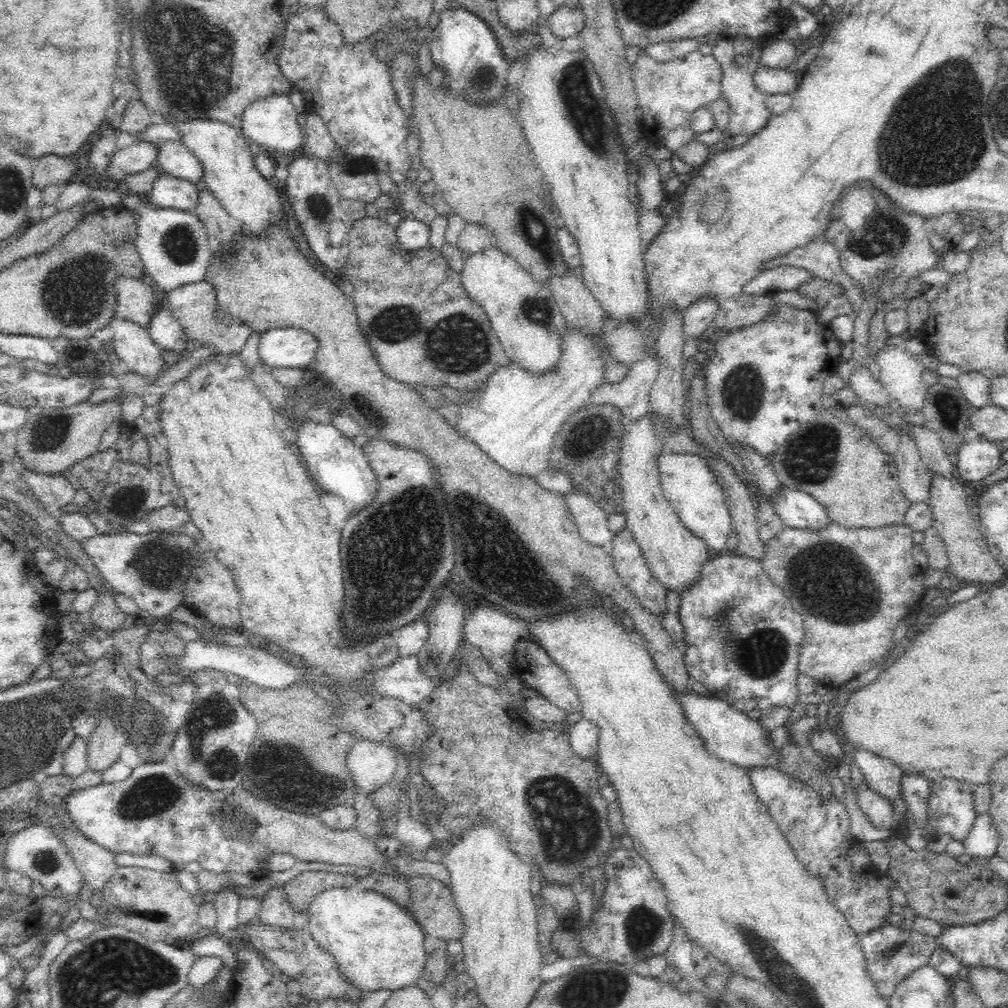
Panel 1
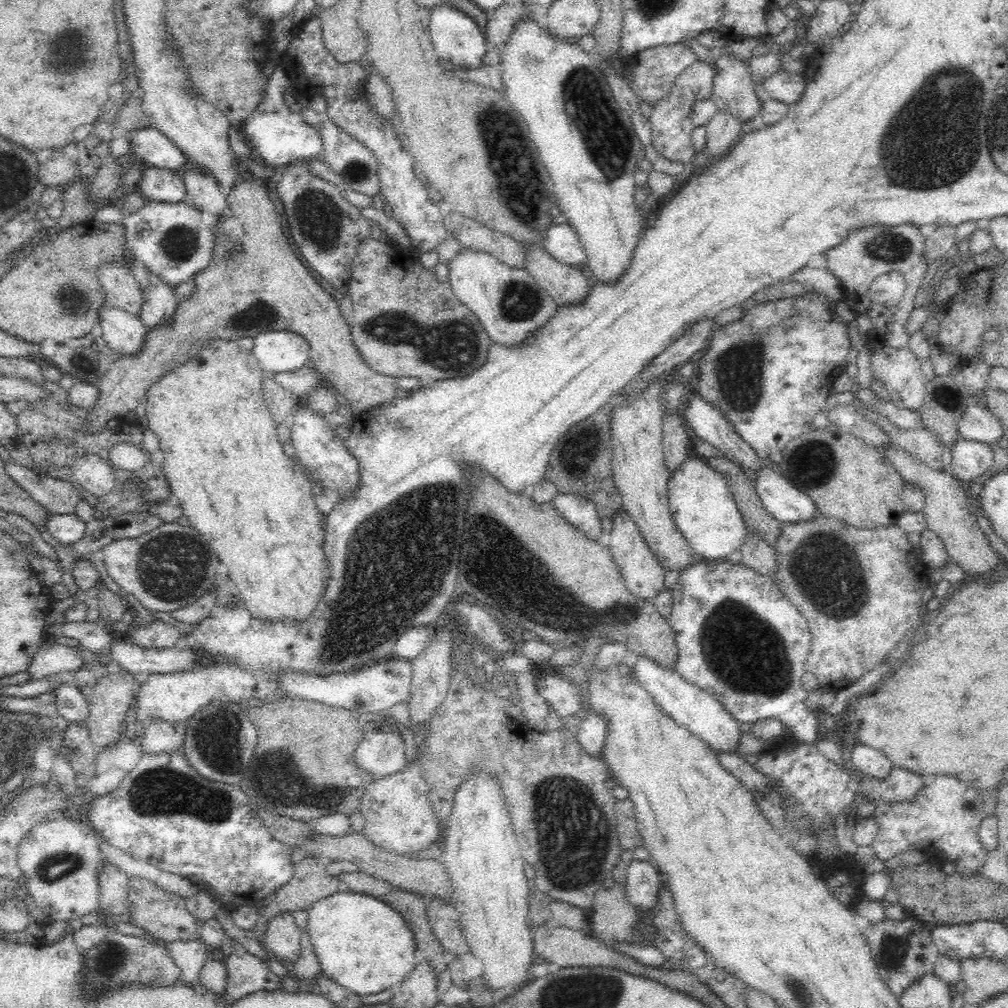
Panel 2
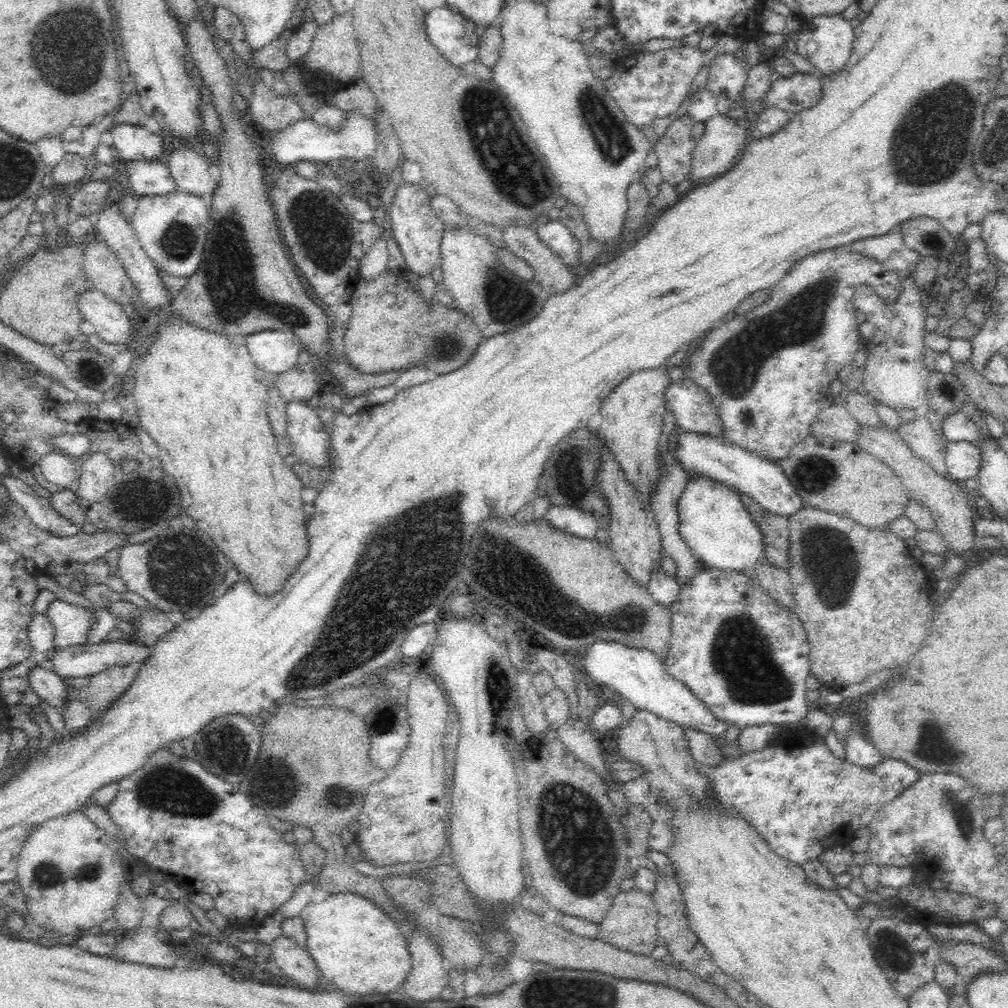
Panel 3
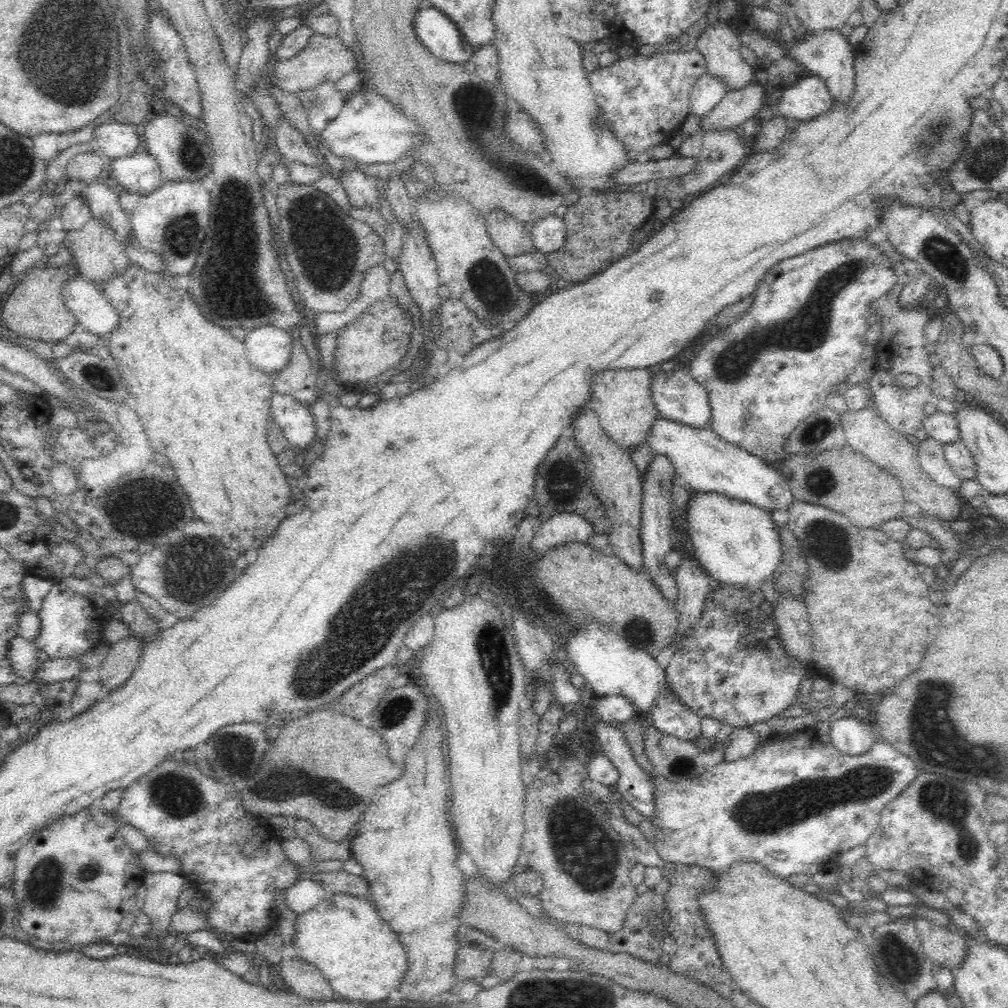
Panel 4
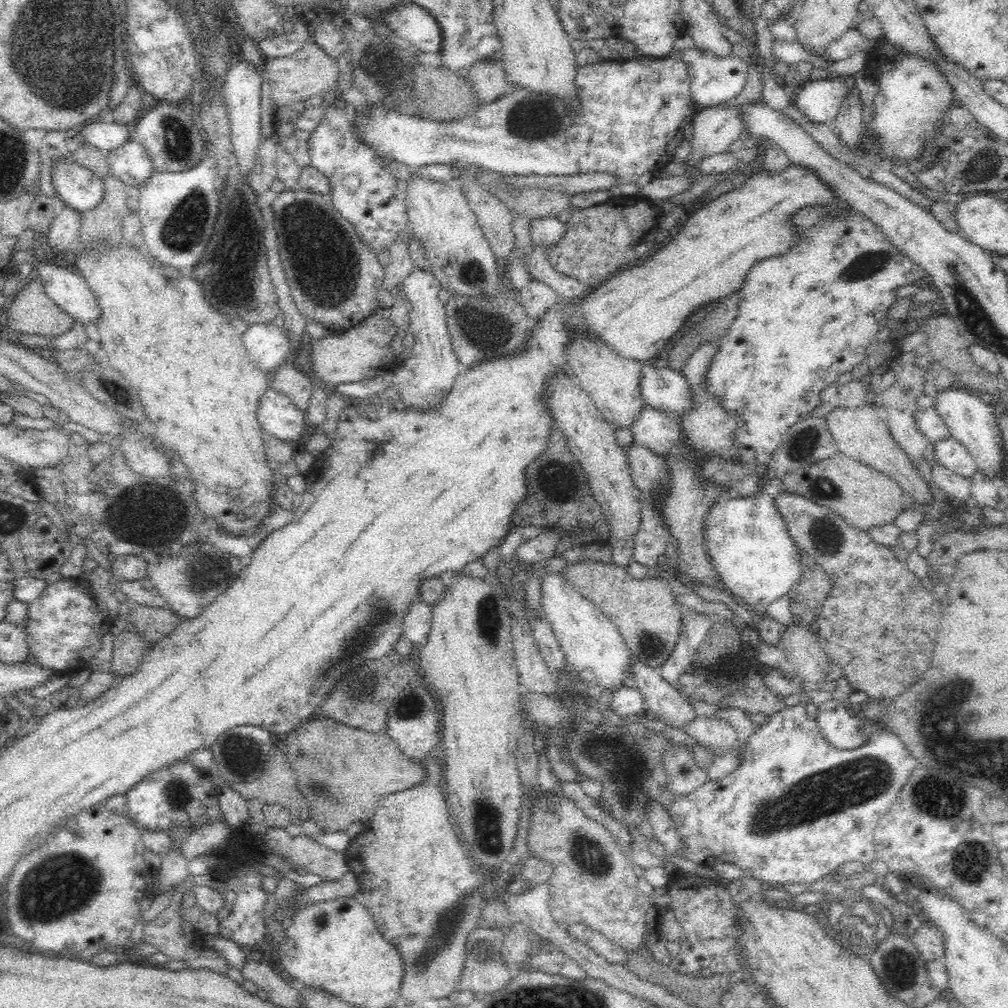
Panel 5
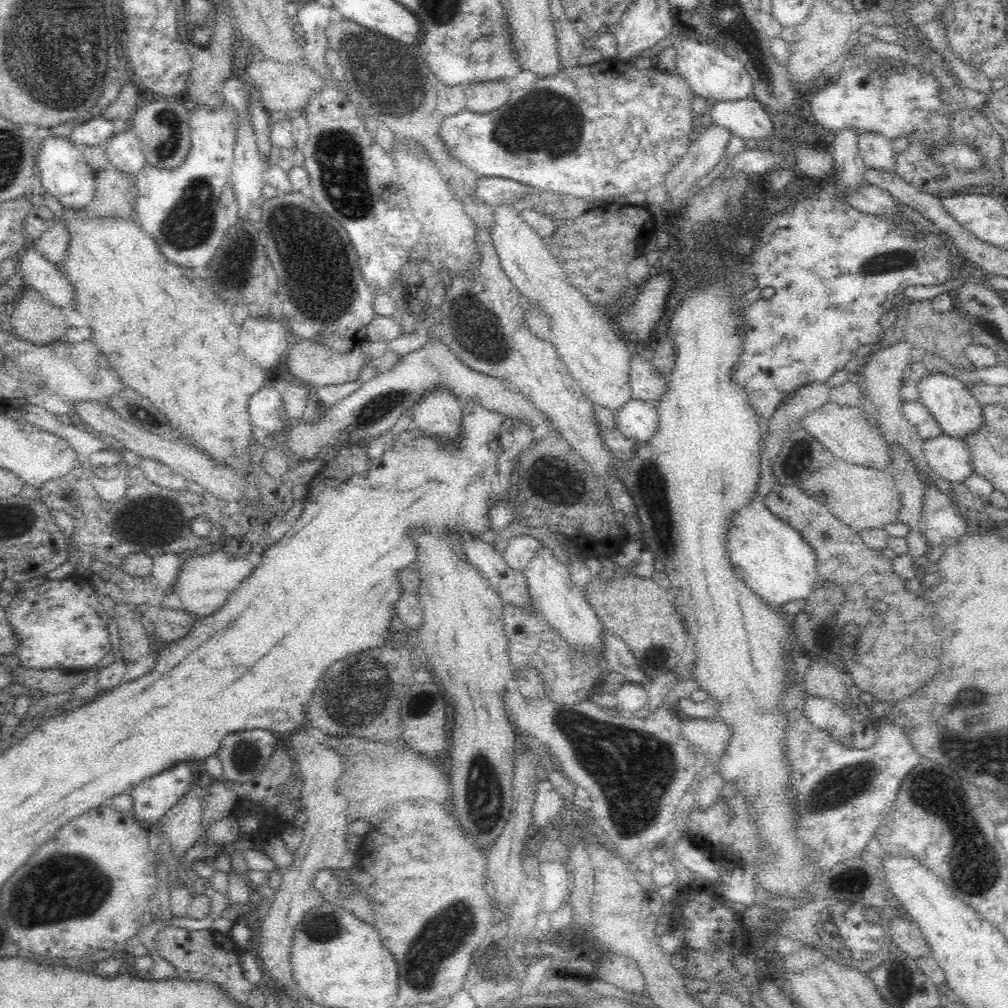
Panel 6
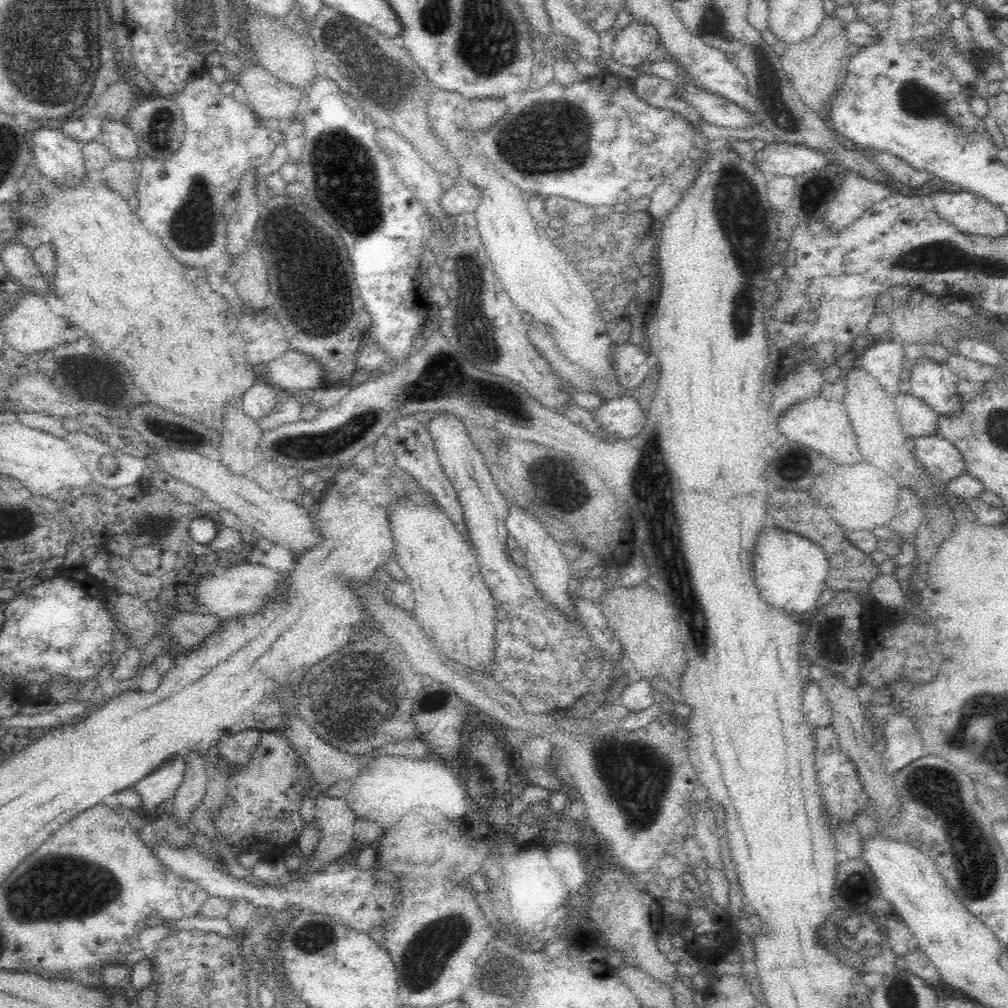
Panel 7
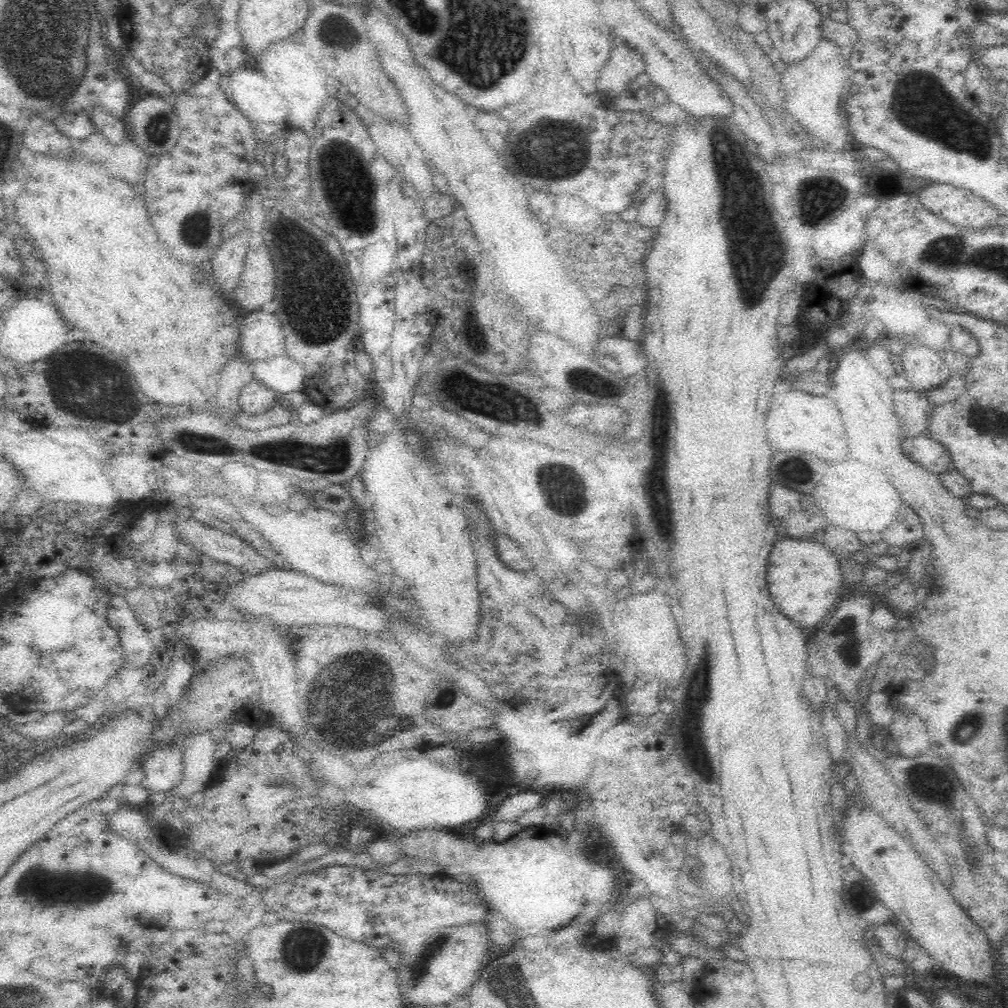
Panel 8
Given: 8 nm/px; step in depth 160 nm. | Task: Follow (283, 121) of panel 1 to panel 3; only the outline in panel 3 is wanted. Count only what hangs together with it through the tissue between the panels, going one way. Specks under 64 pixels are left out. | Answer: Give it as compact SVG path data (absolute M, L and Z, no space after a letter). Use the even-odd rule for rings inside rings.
M359 112L344 114L344 121L338 126L338 130L332 130L326 125L315 124L311 119L296 121L279 133L270 133L271 145L268 152L274 156L274 160L281 164L294 166L300 161L312 161L326 163L335 159L352 158L354 161L364 161L372 158L377 149L377 132L375 120L364 116ZM271 146L271 148L269 148Z

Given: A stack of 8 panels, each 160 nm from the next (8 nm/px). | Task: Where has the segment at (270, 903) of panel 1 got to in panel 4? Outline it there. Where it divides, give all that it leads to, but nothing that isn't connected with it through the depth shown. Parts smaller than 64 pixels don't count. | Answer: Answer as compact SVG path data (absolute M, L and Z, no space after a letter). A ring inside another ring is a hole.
M292 958L282 959L276 970L279 970L278 983L290 988L294 994L301 998L314 1001L331 1001L339 999L319 968Z

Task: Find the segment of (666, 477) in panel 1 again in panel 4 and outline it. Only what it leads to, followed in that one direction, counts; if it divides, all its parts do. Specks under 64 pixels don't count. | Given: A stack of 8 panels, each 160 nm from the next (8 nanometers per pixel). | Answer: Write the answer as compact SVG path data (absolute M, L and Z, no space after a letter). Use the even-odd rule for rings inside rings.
M705 492L698 493L694 500L688 502L685 519L685 529L694 546L694 557L699 560L713 583L746 589L748 593L751 593L762 591L761 588L767 581L773 582L773 574L780 564L783 552L778 525L772 520L772 512L768 509L759 508L748 502L724 496L724 494Z

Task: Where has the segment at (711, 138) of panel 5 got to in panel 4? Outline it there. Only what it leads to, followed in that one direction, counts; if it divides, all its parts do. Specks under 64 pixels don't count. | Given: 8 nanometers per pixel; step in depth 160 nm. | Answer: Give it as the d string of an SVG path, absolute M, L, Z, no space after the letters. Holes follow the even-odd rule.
M755 79L742 88L730 91L722 100L700 116L700 127L704 133L716 129L738 130L760 110L764 102L764 86Z

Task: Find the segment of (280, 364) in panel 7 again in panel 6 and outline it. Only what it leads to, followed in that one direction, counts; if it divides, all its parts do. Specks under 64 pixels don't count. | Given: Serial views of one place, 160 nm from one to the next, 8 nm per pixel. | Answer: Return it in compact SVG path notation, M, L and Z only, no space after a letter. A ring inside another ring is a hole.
M293 341L287 351L286 369L292 377L300 379L311 390L332 384L353 382L358 379L361 369L368 363L367 358L364 358L364 353L359 348L360 345L358 344L350 352L342 354L314 341Z

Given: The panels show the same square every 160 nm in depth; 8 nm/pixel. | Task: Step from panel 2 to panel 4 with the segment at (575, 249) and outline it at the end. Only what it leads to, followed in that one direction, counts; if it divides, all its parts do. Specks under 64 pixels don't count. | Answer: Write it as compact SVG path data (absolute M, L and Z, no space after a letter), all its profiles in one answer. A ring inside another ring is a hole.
M555 214L532 222L529 230L534 248L544 253L551 253L562 248L567 239L564 219Z

